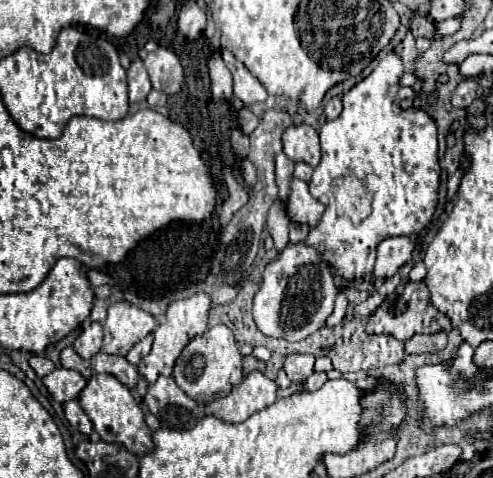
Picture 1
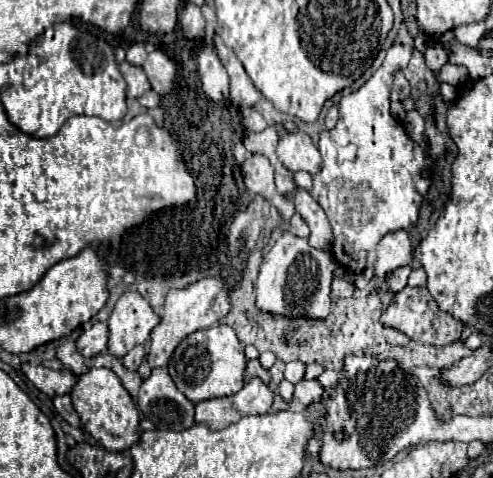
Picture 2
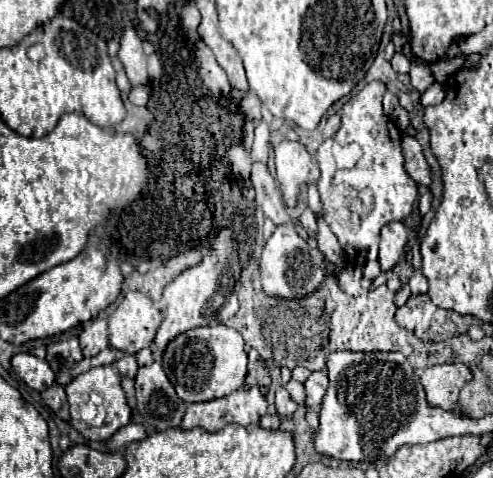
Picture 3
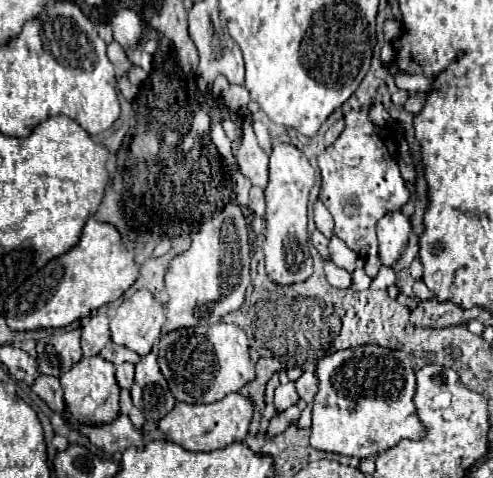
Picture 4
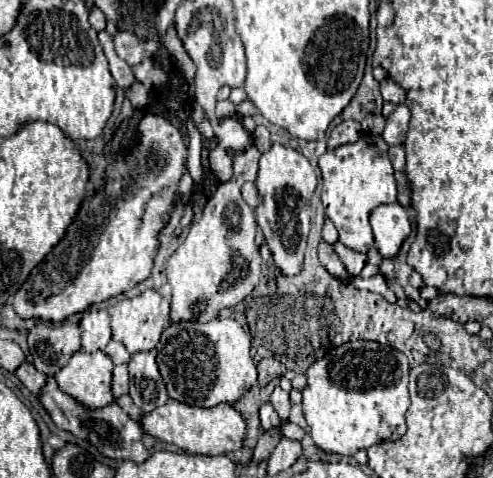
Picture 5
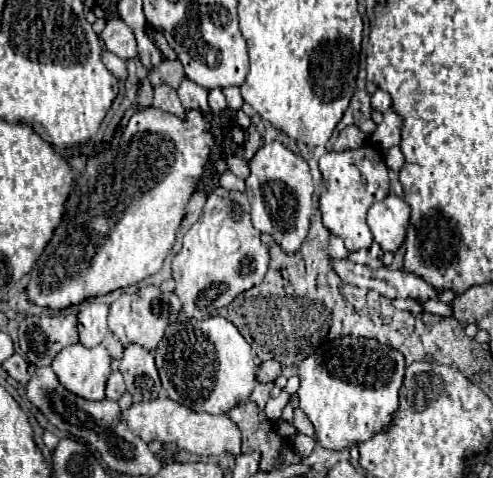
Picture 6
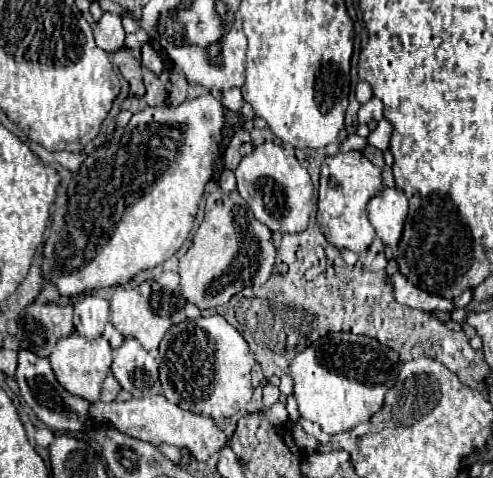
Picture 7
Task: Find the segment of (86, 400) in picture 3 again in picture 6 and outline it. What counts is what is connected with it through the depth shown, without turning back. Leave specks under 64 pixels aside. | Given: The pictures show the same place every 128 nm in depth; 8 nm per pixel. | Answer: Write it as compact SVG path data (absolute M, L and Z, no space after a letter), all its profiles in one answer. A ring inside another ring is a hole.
M70 344L52 360L52 368L60 384L76 396L86 400L102 400L106 380L110 376L112 358L108 350L98 344L86 348L82 344Z

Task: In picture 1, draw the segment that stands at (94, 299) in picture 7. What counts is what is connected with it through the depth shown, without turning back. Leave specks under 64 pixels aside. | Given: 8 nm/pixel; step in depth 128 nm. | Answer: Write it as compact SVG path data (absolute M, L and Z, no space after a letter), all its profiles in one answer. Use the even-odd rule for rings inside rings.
M92 322L88 328L82 330L82 334L76 338L74 342L74 350L82 356L82 358L92 358L96 352L100 352L102 348L102 324L100 322Z

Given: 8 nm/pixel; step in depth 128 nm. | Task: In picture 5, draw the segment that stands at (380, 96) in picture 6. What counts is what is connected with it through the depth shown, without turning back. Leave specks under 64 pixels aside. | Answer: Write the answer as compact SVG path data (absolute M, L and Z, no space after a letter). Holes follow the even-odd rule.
M382 80L380 82L380 92L382 92L382 98L384 98L384 102L394 102L394 104L402 104L404 102L404 98L406 98L406 92L398 86L398 84L394 84L392 80Z

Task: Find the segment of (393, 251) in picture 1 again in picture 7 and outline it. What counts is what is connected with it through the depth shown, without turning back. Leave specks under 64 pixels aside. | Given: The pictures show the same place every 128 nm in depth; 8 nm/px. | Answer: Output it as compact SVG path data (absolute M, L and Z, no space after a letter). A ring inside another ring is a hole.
M384 188L368 202L366 210L378 238L386 246L396 246L408 214L408 198L404 196L404 192L400 192L398 188Z

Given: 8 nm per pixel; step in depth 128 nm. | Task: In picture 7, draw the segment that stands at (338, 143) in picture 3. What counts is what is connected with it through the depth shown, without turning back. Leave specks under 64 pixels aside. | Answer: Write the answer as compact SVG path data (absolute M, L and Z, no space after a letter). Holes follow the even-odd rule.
M338 152L326 156L320 170L318 190L318 214L316 222L326 240L338 250L366 252L376 238L376 232L366 216L366 202L382 190L382 172L362 152Z

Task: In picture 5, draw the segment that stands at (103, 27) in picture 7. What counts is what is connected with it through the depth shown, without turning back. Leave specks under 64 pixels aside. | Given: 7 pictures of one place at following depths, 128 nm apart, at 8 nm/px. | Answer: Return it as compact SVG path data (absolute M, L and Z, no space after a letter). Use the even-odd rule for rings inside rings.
M118 30L114 36L114 46L116 46L116 54L122 60L126 60L130 66L140 64L146 58L144 41L136 38L132 32Z

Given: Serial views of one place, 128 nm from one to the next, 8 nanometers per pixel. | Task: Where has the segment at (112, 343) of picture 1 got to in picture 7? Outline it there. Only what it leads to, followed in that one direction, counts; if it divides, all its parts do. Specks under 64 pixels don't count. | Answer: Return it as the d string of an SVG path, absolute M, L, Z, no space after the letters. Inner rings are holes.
M146 280L136 288L118 286L110 300L110 322L124 338L138 338L140 344L150 352L150 350L158 350L158 344L170 326L186 320L184 304L186 300L182 294L166 290L152 280Z

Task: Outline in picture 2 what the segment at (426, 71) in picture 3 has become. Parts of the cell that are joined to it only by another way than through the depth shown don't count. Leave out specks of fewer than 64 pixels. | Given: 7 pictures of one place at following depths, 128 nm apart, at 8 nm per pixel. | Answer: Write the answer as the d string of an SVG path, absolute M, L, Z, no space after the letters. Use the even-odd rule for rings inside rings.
M444 64L438 72L436 72L436 80L438 82L446 82L452 86L464 84L468 80L468 70L464 66L452 66L452 64Z

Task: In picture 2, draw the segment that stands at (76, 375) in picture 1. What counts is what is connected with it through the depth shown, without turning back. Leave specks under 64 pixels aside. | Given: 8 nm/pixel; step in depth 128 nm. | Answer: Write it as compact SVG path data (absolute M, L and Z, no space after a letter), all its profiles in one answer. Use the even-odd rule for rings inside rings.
M24 362L22 364L22 372L24 376L44 394L48 396L58 396L58 394L68 394L72 390L72 386L76 384L76 376L72 372L56 372L50 370L42 364L30 364Z

